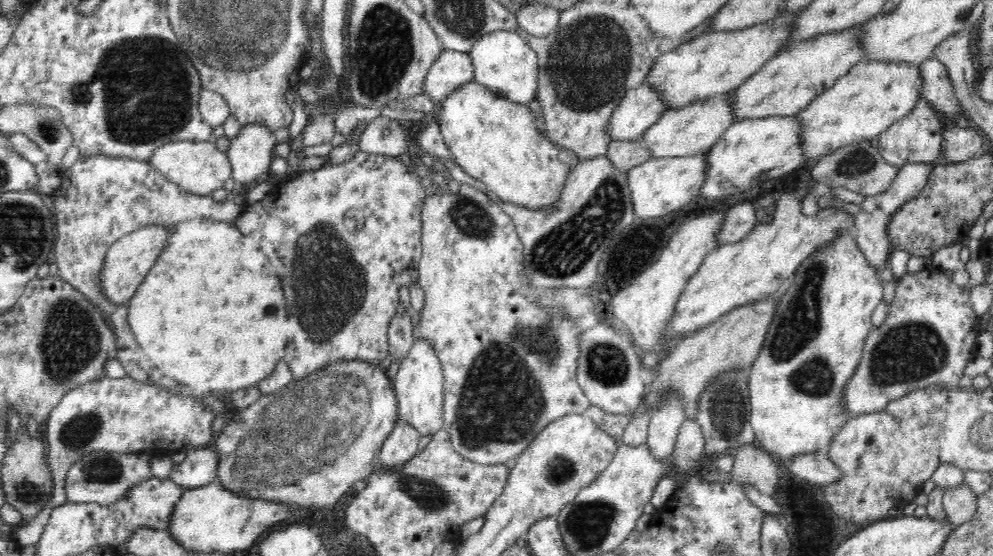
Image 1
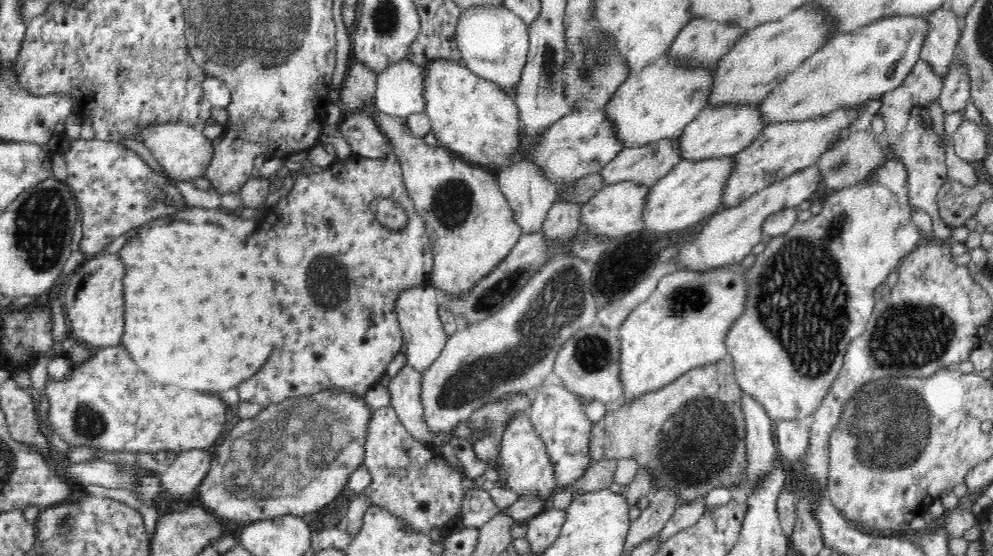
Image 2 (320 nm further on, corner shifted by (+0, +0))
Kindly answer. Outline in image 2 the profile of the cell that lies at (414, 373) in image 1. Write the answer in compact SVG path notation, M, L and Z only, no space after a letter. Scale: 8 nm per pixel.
M424 284L420 288L410 288L402 292L402 296L395 304L395 311L406 344L407 364L418 373L424 373L424 370L440 356L449 338L438 316L438 296L436 290Z

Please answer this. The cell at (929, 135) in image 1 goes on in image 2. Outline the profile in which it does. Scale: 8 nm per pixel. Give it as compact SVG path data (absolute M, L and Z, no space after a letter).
M918 60L904 82L893 91L884 93L879 110L879 119L886 124L886 142L888 153L905 164L908 172L908 191L910 212L922 209L931 216L935 242L949 242L950 228L937 218L937 194L947 177L945 148L939 136L934 132L928 106L938 101L943 87L943 78L936 76L929 64Z

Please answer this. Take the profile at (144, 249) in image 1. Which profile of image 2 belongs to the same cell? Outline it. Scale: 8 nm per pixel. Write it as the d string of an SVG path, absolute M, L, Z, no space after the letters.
M100 253L89 262L81 265L78 272L70 278L68 289L64 292L64 310L68 328L73 337L85 345L93 346L94 350L121 344L124 330L124 300L122 300L123 276L126 273L126 264L120 259L120 255Z

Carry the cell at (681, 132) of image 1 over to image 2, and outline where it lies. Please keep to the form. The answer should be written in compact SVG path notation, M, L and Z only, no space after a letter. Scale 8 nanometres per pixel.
M679 138L660 139L640 147L623 149L600 173L607 180L604 187L633 180L654 188L682 159Z

